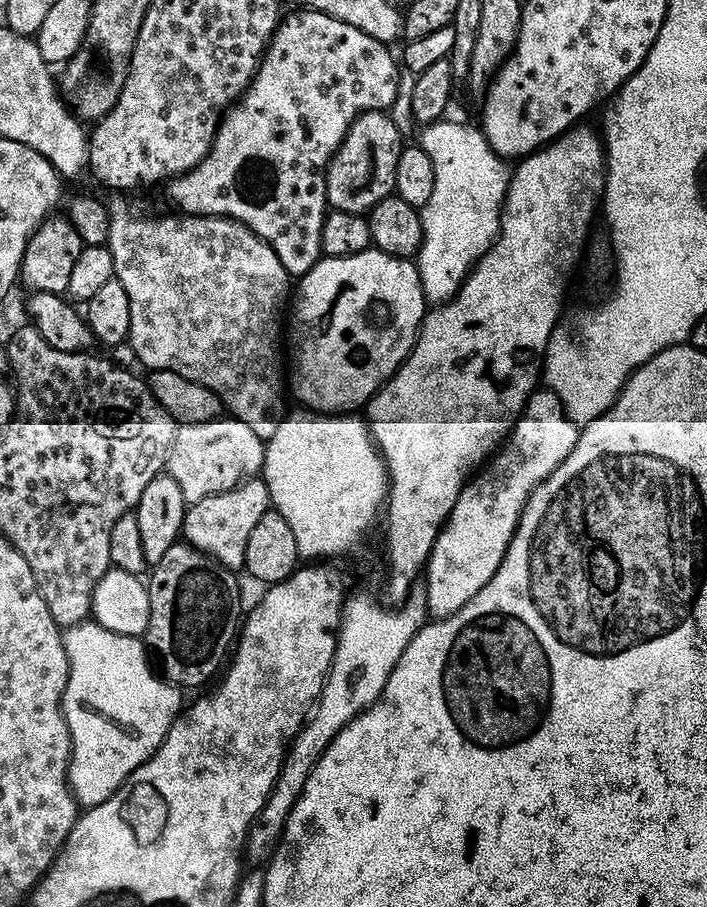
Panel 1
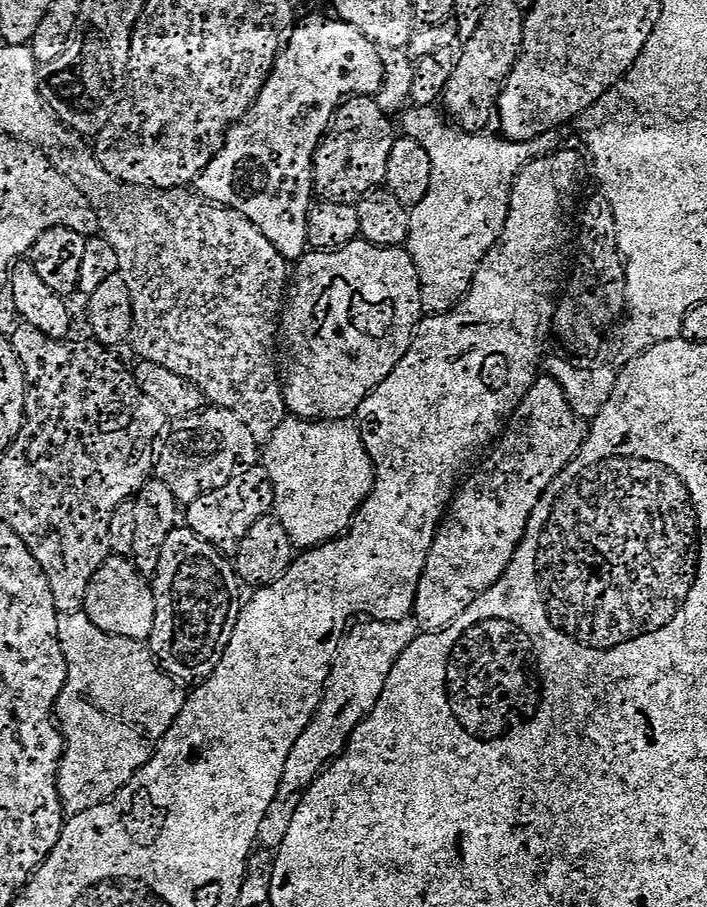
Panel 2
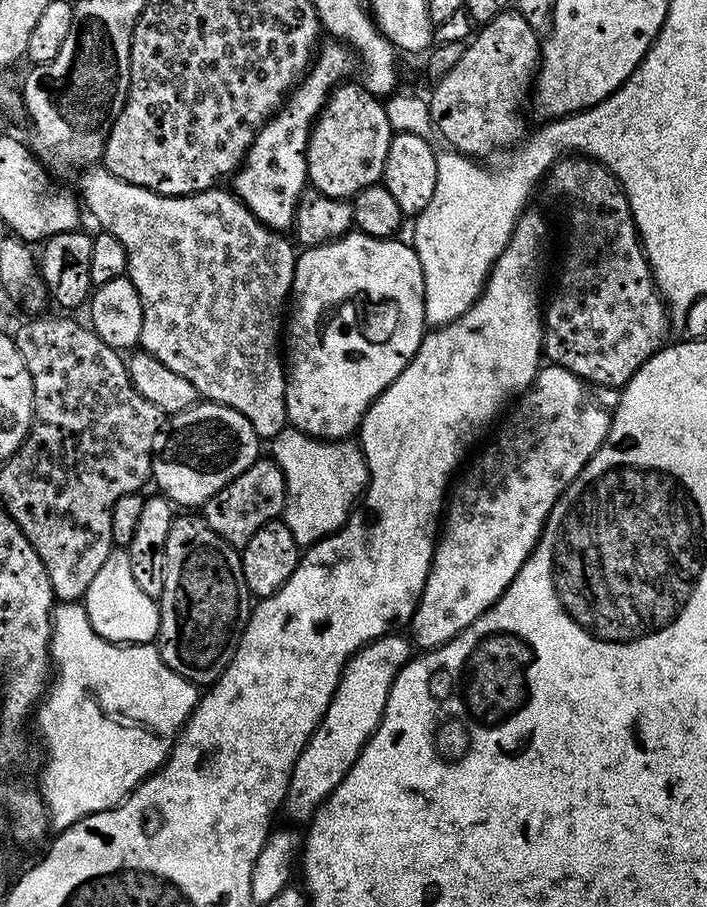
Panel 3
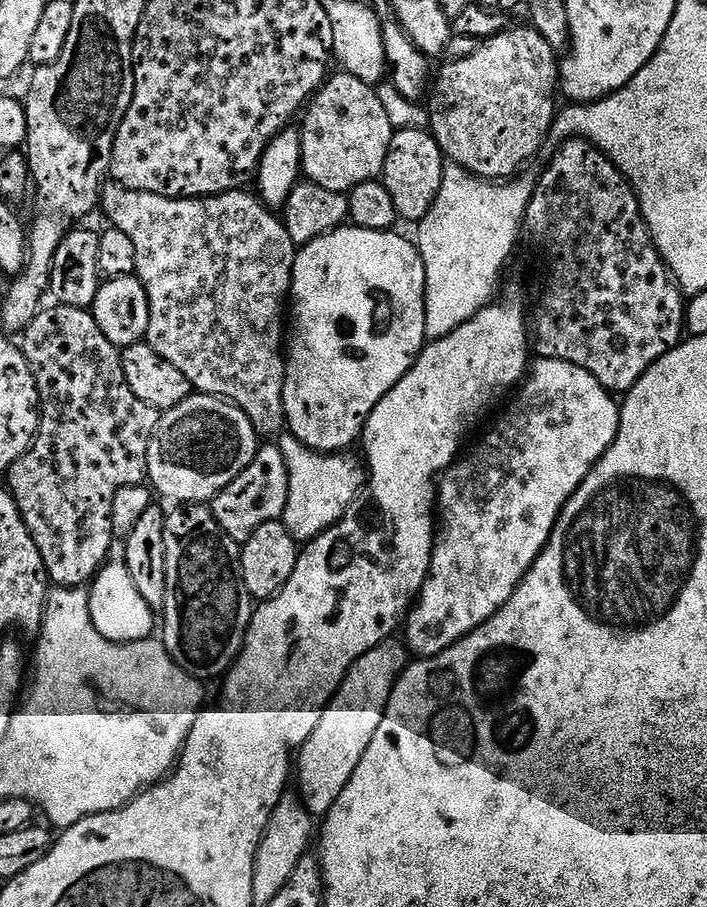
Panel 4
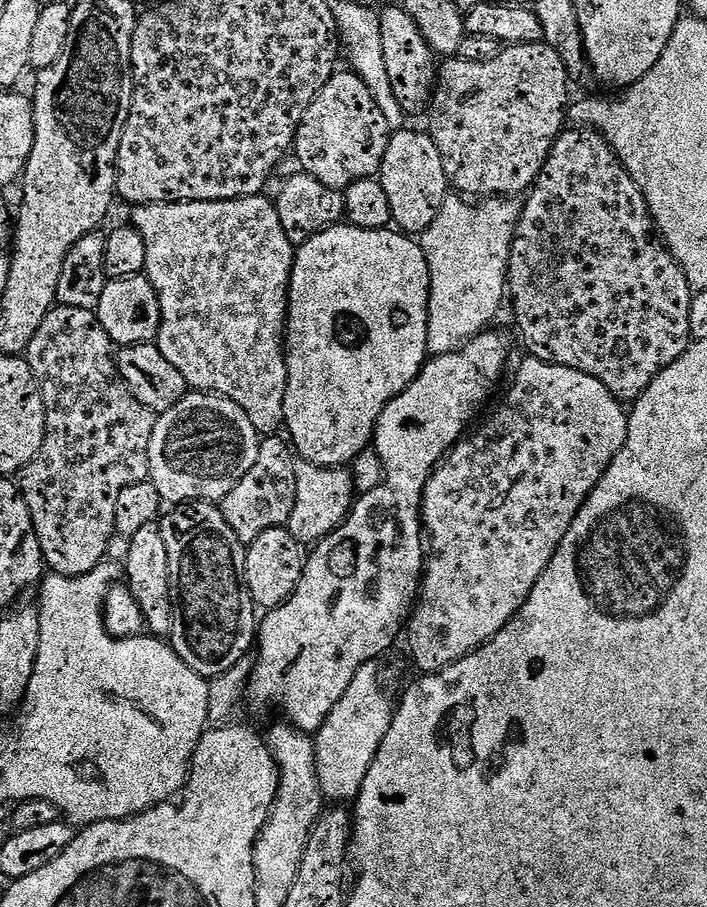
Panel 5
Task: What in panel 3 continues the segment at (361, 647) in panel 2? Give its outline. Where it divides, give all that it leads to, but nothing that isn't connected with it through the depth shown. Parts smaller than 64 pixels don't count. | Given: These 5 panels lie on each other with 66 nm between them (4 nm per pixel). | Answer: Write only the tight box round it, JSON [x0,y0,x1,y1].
[286,634,414,821]

